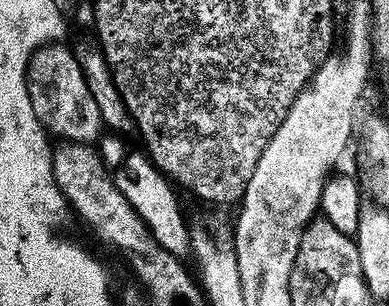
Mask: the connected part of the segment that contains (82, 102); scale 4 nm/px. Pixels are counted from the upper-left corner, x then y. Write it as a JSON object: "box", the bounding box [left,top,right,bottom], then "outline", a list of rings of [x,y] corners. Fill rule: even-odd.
{"box":[28,45,102,145],"outline":[[[49,45],[37,47],[36,52],[28,58],[28,96],[30,105],[34,105],[34,117],[48,132],[49,136],[58,138],[60,141],[67,141],[72,145],[92,145],[102,130],[98,106],[94,103],[90,89],[87,88],[86,77],[76,60],[75,50],[71,46]]]}

